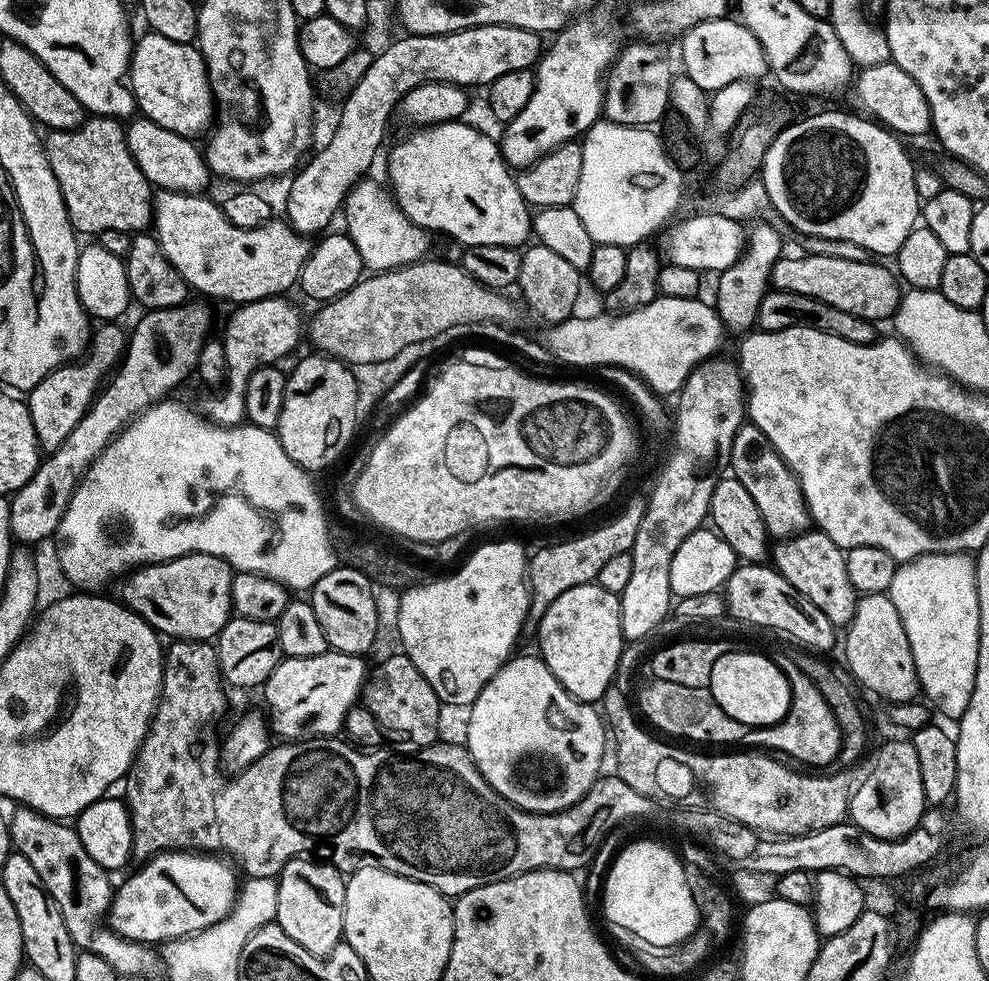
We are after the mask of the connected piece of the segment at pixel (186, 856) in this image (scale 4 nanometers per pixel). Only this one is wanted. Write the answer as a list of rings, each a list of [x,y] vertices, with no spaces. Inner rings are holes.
[[[200,850],[159,852],[151,860],[143,861],[139,865],[140,869],[121,888],[119,885],[115,889],[112,907],[109,908],[106,917],[108,927],[119,936],[125,936],[127,940],[137,940],[140,944],[156,946],[163,941],[206,931],[220,919],[226,918],[237,902],[237,869],[227,859],[219,860],[216,856],[203,856],[202,853]]]

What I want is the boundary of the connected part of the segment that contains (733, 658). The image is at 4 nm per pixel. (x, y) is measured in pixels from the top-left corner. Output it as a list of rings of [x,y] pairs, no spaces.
[[[730,650],[718,658],[716,669],[710,674],[708,683],[712,696],[738,722],[746,726],[777,724],[788,713],[792,701],[792,688],[788,679],[778,670],[775,659],[760,652],[736,652]]]

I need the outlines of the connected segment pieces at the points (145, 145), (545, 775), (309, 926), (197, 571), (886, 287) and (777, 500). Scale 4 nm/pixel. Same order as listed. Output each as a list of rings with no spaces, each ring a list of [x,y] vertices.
[[[133,119],[133,124],[127,125],[124,138],[134,162],[138,162],[138,170],[142,170],[148,183],[165,192],[203,193],[208,180],[210,181],[210,173],[201,149],[197,145],[195,148],[192,145],[195,143],[187,136],[179,136],[174,130],[166,130],[153,120],[139,119]]]
[[[513,655],[494,678],[486,682],[467,712],[466,747],[472,761],[488,785],[515,808],[523,808],[525,812],[563,812],[583,798],[601,775],[604,736],[606,740],[606,724],[601,713],[593,705],[574,699],[539,655]]]
[[[311,858],[290,861],[278,877],[278,906],[275,923],[298,946],[321,958],[329,956],[344,935],[344,903],[346,880],[337,868]]]
[[[191,552],[163,564],[145,564],[119,581],[119,599],[141,616],[157,633],[176,640],[215,641],[233,615],[234,569],[222,558]]]
[[[784,254],[772,268],[770,284],[777,292],[793,292],[809,296],[826,302],[838,310],[846,310],[846,314],[854,314],[863,320],[881,322],[880,320],[886,319],[887,316],[888,319],[895,317],[902,288],[891,267],[883,268],[880,265],[883,263],[868,260],[851,260],[848,256]]]
[[[751,422],[741,424],[732,439],[727,463],[732,464],[731,475],[746,488],[751,498],[754,498],[769,537],[791,538],[809,531],[810,517],[804,495],[800,490],[800,483],[780,455],[773,452],[762,430],[758,430],[758,426],[754,426]]]

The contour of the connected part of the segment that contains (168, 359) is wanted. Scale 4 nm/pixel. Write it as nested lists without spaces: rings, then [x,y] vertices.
[[[185,302],[177,308],[154,308],[143,313],[144,317],[127,337],[124,355],[114,372],[116,377],[103,385],[102,391],[88,405],[78,426],[70,430],[66,442],[45,455],[30,482],[26,482],[26,486],[22,486],[11,497],[8,506],[10,530],[21,545],[33,546],[47,536],[48,539],[55,537],[62,514],[66,514],[66,506],[74,490],[96,460],[96,455],[131,420],[152,404],[160,403],[171,393],[168,392],[171,388],[178,387],[188,375],[193,375],[198,354],[210,336],[208,327],[212,324],[212,316],[206,305],[192,303]]]

